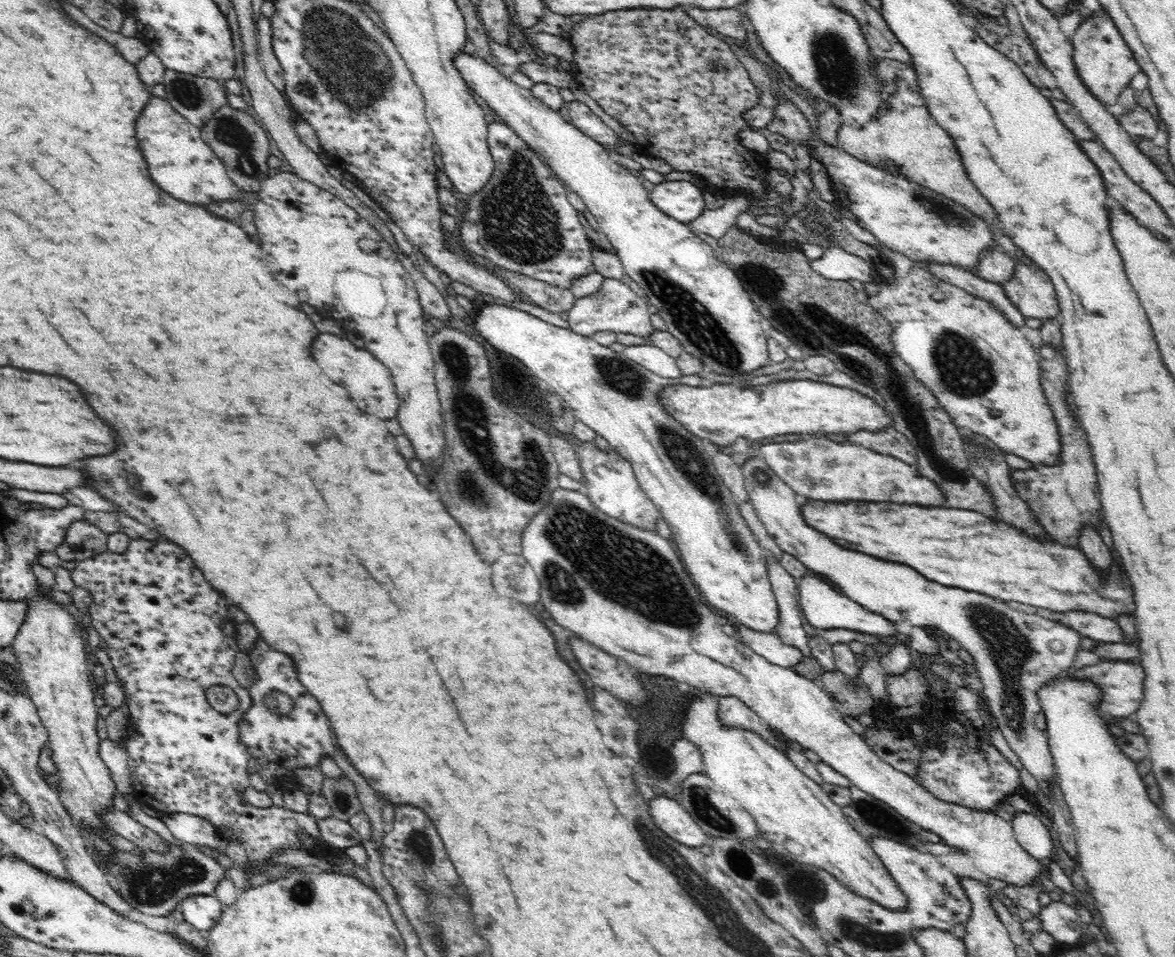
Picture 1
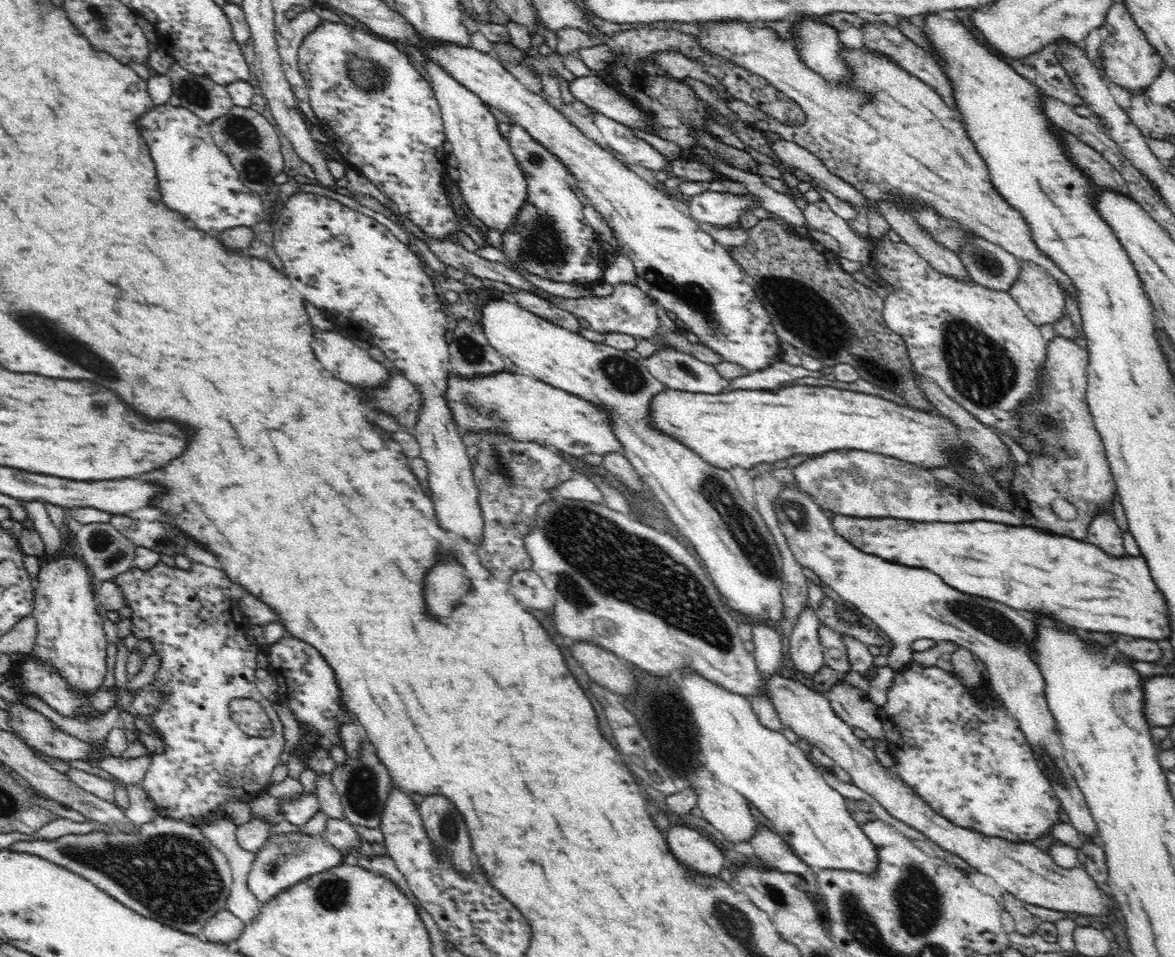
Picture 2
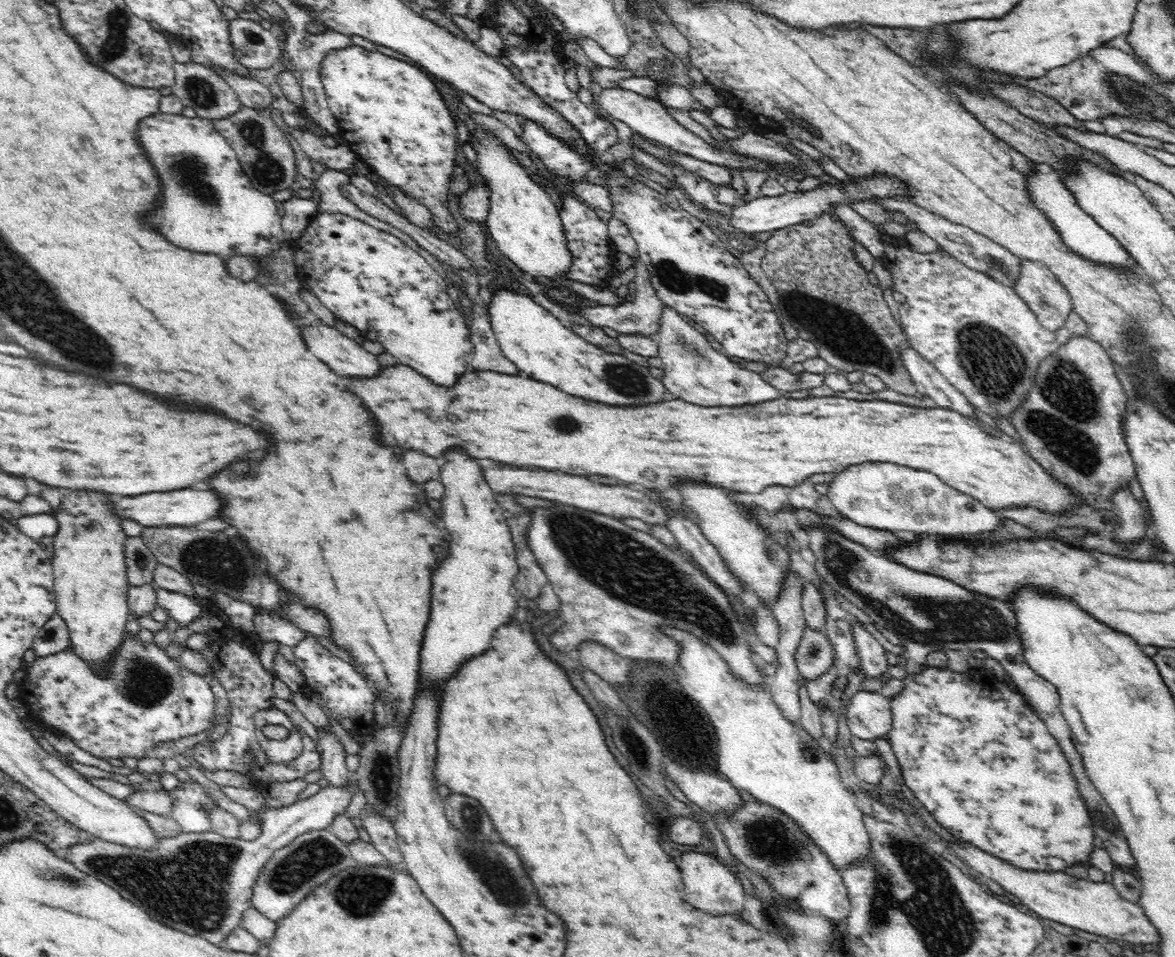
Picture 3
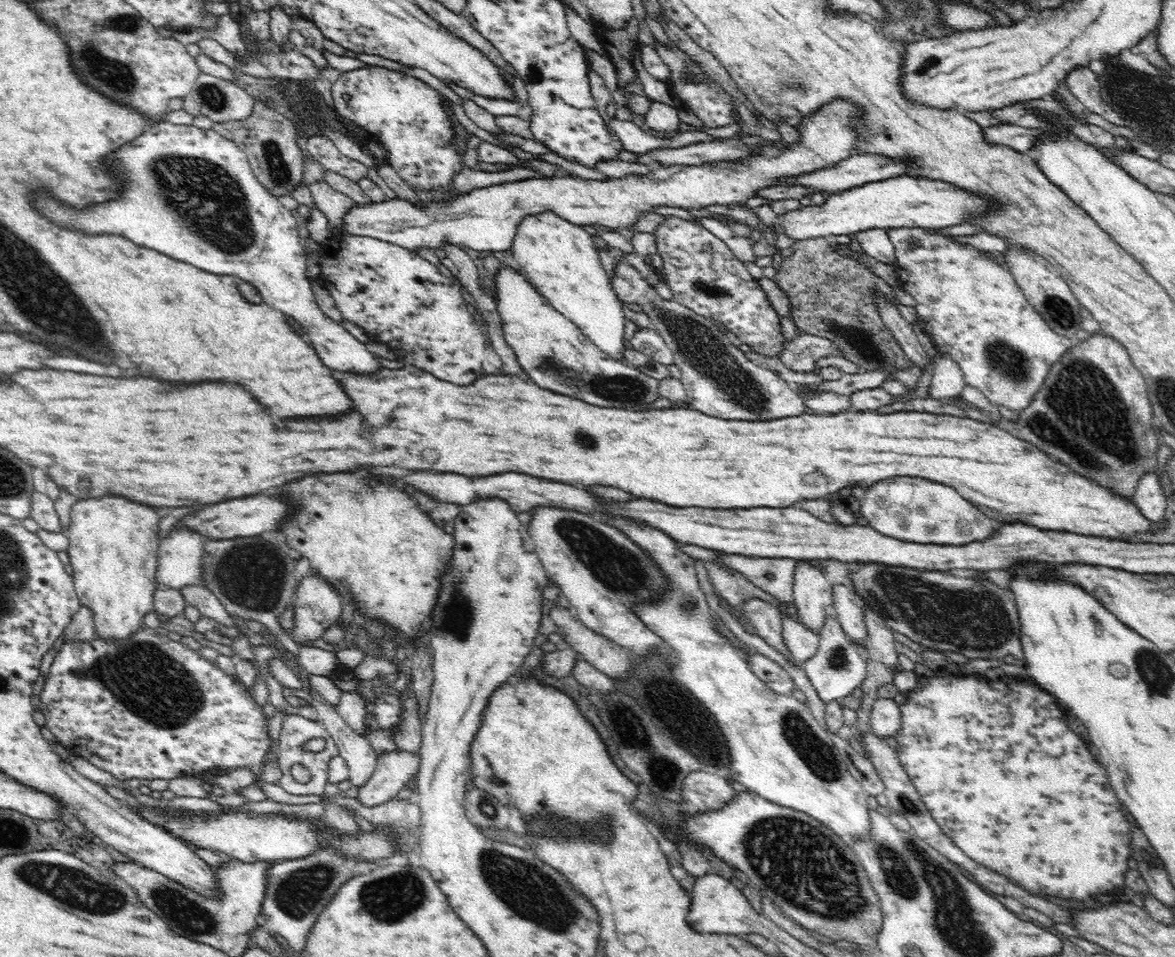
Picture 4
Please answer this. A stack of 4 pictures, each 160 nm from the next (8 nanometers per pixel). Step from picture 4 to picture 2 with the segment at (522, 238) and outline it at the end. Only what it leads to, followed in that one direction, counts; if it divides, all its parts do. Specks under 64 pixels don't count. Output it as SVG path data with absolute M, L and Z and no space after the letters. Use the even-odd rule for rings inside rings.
M432 58L424 64L426 76L432 84L436 101L440 108L444 135L452 144L452 154L458 158L460 190L464 194L471 216L479 220L485 228L497 234L503 225L510 225L523 201L529 199L526 177L511 151L510 145L502 137L496 118L488 110L479 96L462 86L454 77L438 65Z

